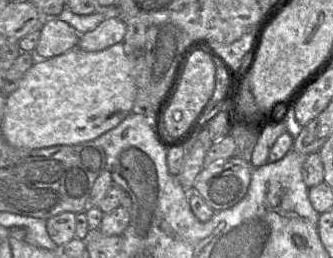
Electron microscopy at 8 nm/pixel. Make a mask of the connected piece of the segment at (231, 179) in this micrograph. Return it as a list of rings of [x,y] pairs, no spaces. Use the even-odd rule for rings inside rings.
[[[230,157],[203,167],[193,191],[216,212],[239,203],[247,193],[254,167],[239,157]]]

